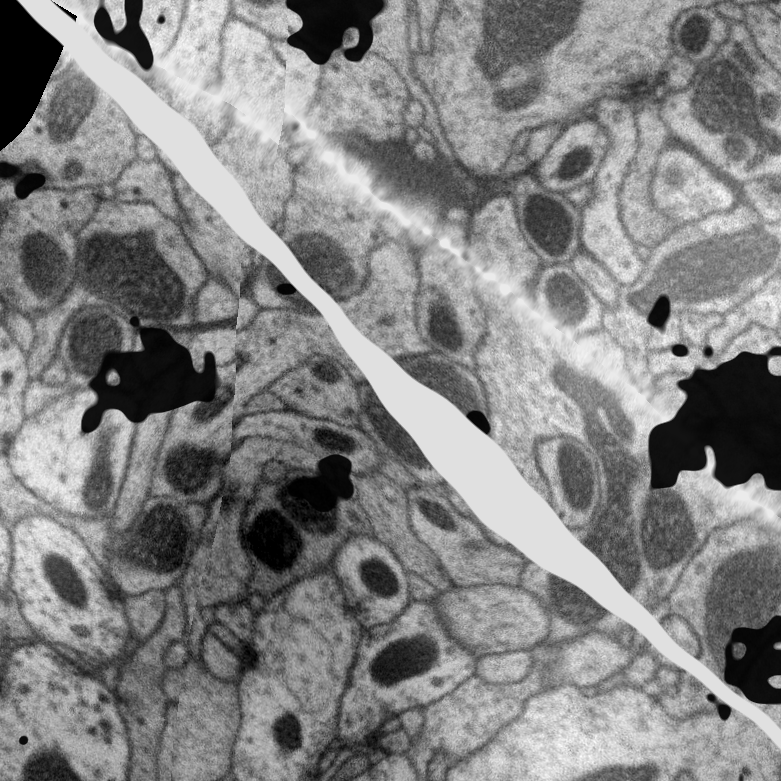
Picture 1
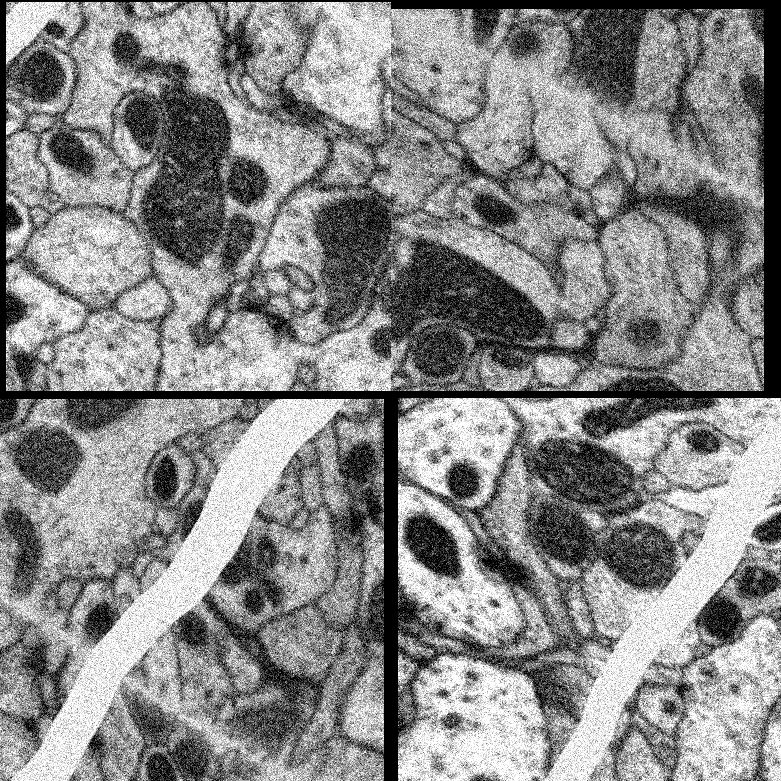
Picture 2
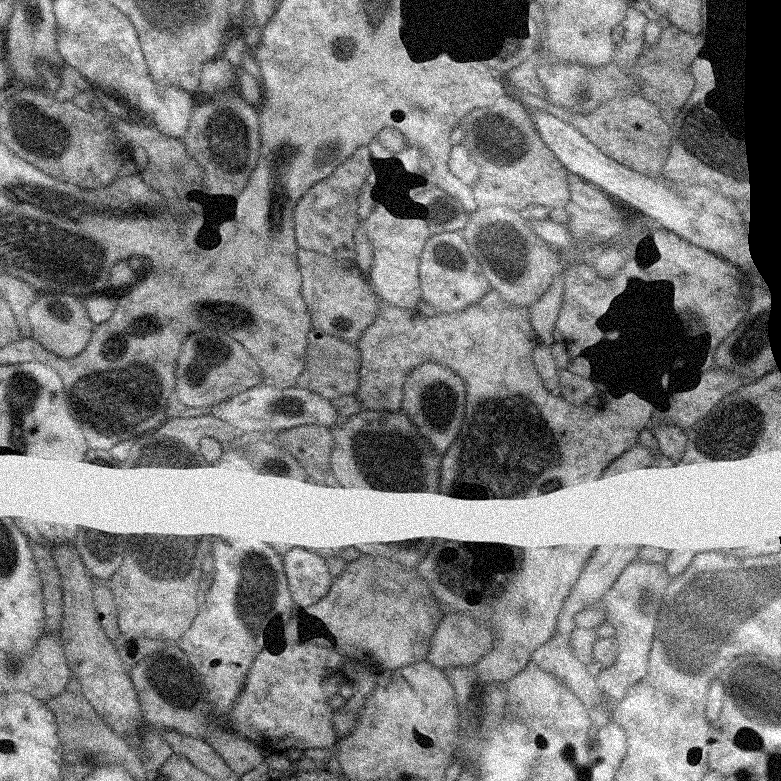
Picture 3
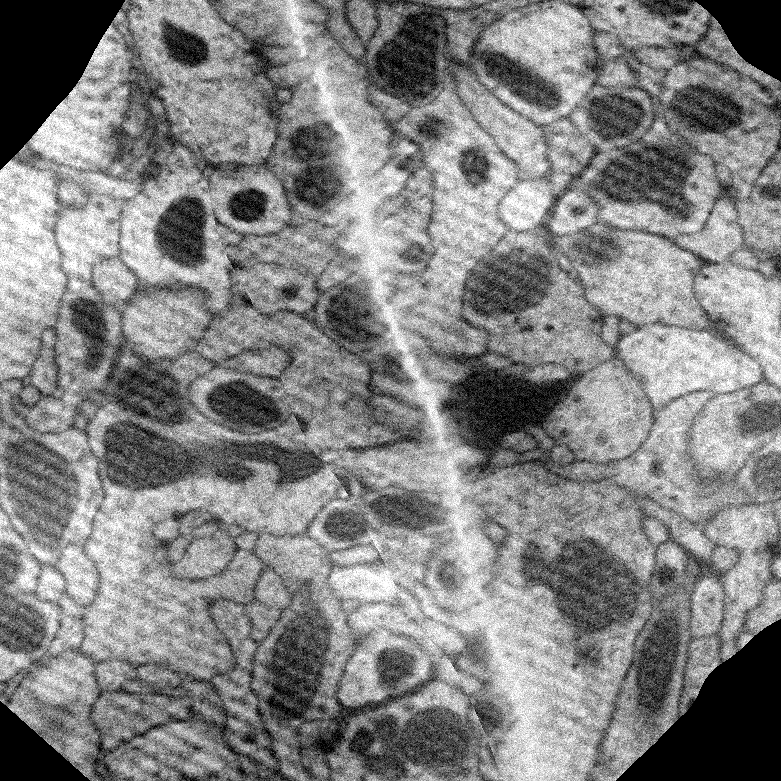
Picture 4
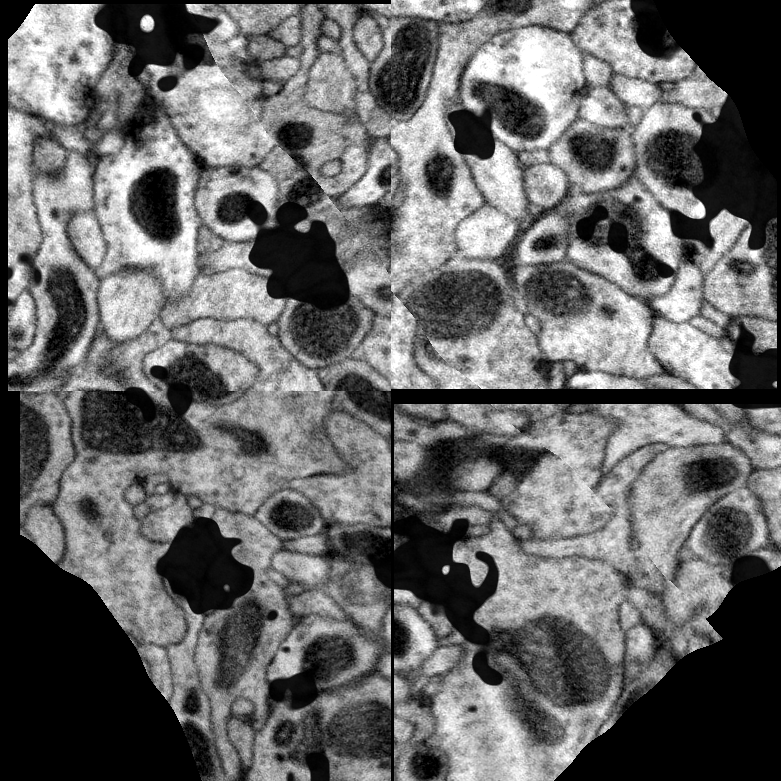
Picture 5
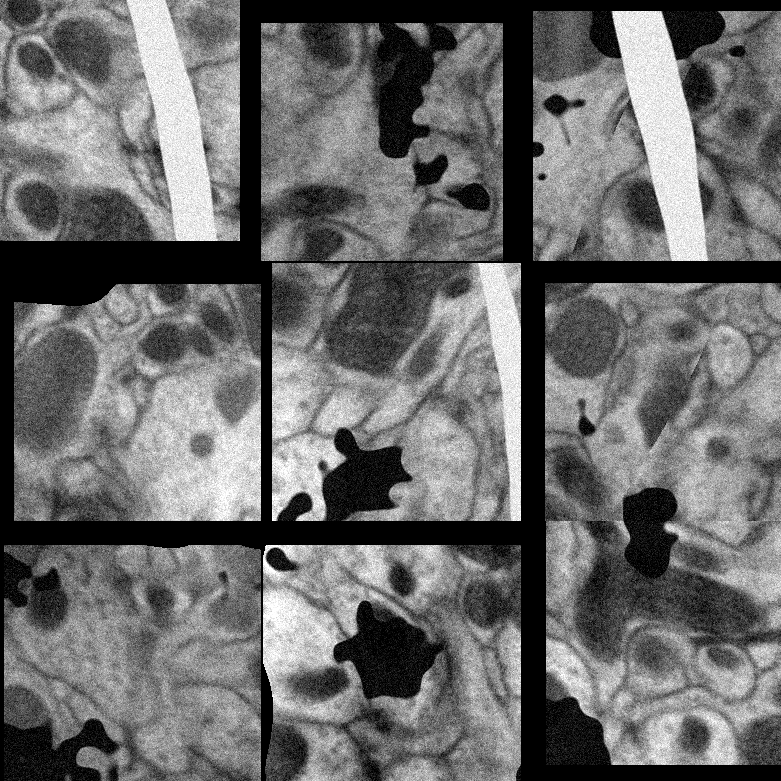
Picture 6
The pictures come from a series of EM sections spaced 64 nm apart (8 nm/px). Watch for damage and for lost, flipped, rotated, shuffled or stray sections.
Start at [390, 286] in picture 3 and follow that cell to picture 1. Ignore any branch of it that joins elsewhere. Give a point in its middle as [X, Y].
[496, 243]

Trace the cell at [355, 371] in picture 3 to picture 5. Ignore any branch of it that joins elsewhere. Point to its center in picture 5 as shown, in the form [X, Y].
[321, 323]

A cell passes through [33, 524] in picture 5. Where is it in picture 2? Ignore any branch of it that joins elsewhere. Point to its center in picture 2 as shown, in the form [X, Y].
[353, 158]

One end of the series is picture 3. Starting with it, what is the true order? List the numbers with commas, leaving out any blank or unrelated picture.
3, 6, 2, 1, 4, 5

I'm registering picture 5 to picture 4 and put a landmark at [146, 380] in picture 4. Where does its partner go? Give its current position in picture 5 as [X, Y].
[114, 350]

